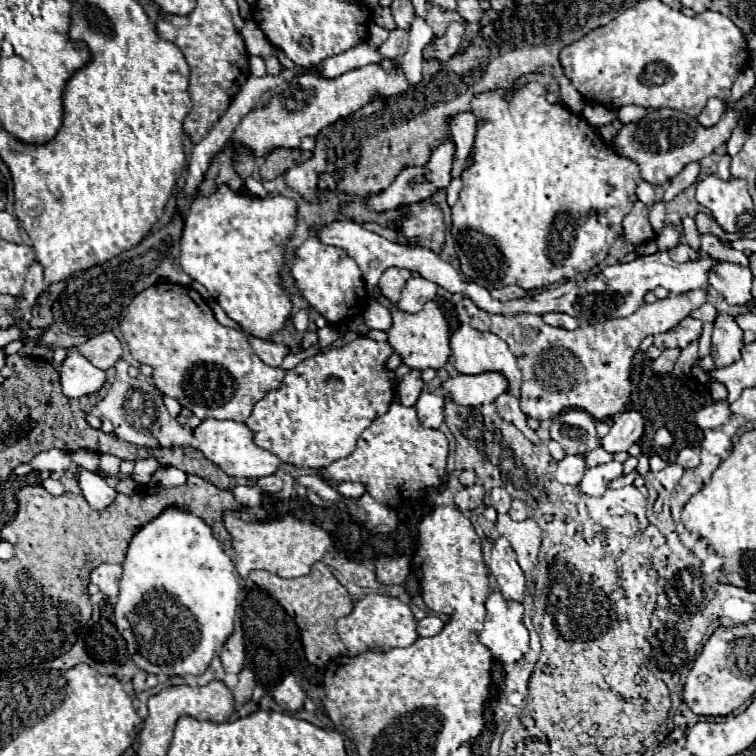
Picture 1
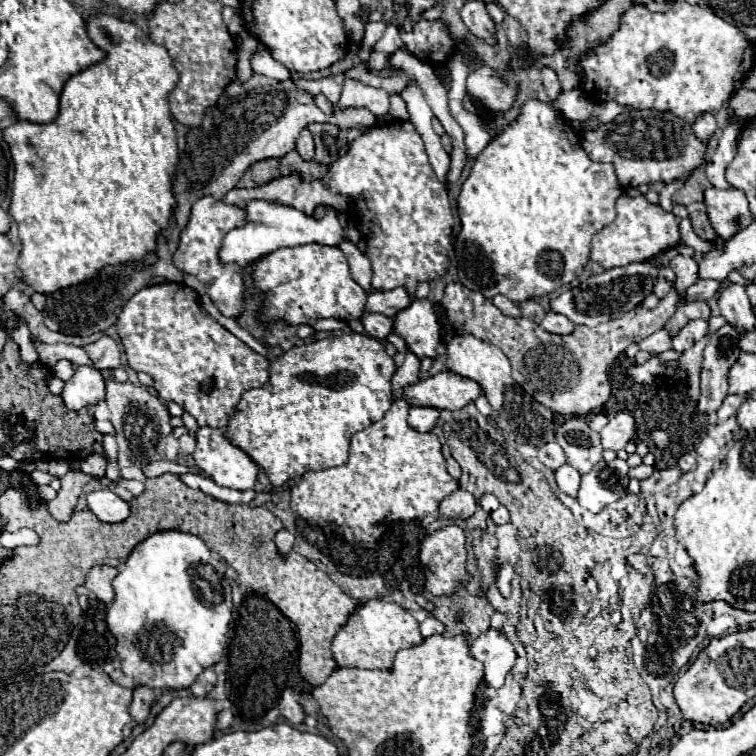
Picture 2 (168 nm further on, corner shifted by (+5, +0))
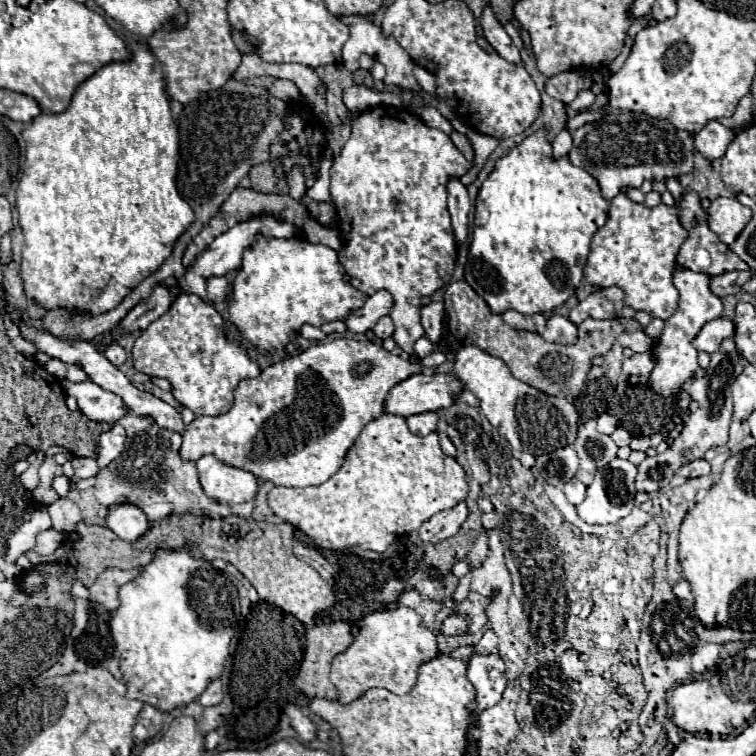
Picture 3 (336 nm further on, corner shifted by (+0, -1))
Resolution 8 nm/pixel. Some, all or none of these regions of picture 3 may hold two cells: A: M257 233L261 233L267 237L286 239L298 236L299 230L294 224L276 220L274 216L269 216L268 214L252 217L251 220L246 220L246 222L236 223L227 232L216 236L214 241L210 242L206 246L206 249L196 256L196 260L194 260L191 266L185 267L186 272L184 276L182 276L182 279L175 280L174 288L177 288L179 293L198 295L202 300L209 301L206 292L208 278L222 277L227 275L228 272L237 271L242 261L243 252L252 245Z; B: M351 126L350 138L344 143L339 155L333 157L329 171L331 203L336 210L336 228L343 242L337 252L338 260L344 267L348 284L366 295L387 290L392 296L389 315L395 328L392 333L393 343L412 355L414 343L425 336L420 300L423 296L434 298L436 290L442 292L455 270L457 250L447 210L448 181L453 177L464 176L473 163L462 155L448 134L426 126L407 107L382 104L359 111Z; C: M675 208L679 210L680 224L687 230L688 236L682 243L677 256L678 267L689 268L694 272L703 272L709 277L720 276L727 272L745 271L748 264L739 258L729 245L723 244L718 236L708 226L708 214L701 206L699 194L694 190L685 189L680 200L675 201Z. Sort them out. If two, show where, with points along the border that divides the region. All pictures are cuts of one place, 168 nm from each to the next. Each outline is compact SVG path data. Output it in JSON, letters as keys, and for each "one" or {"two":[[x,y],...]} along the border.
{"A":"one","B":"one","C":"one"}

